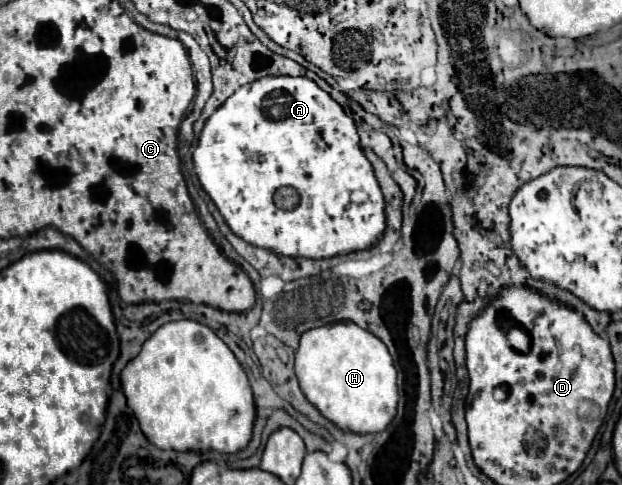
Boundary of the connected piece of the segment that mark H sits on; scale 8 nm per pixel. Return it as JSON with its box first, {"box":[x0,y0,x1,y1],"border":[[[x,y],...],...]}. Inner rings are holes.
{"box":[294,320,398,434],"border":[[[350,320],[304,332],[296,350],[294,370],[304,396],[344,430],[358,434],[380,432],[396,414],[398,388],[392,356],[378,336]]]}

